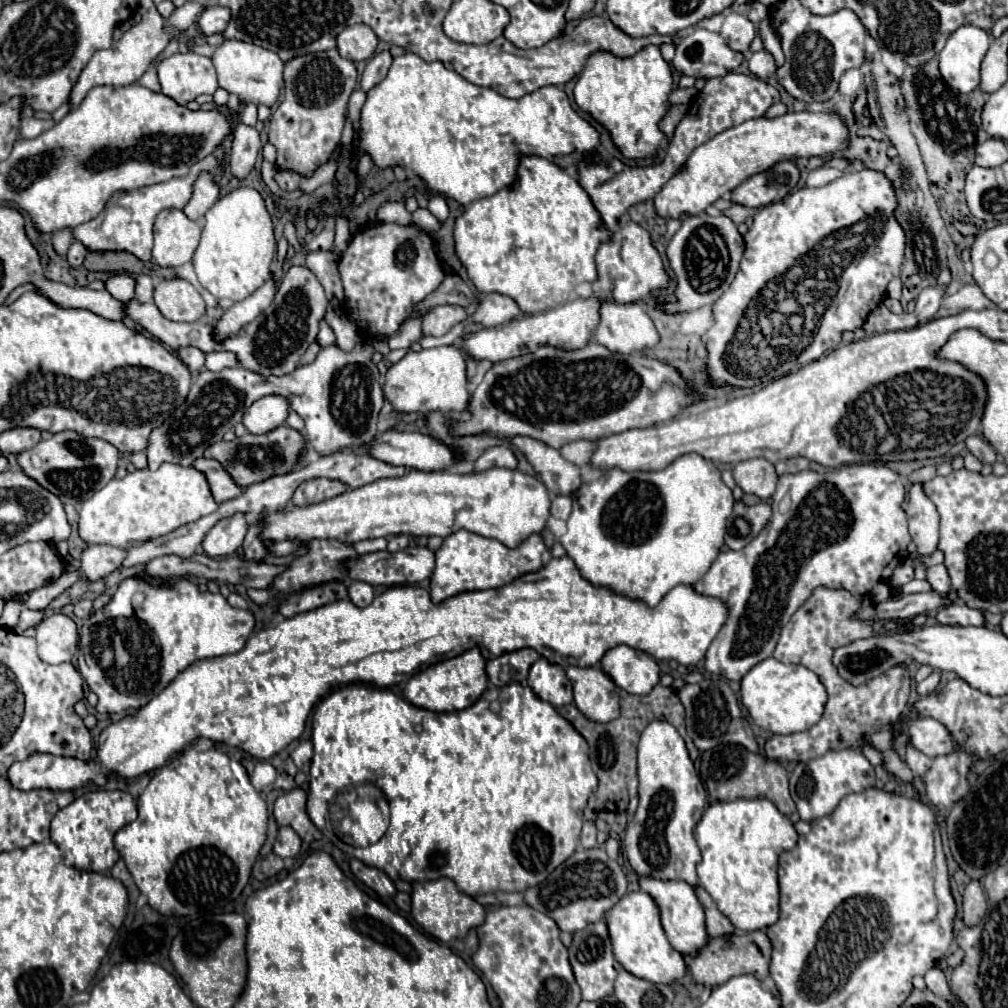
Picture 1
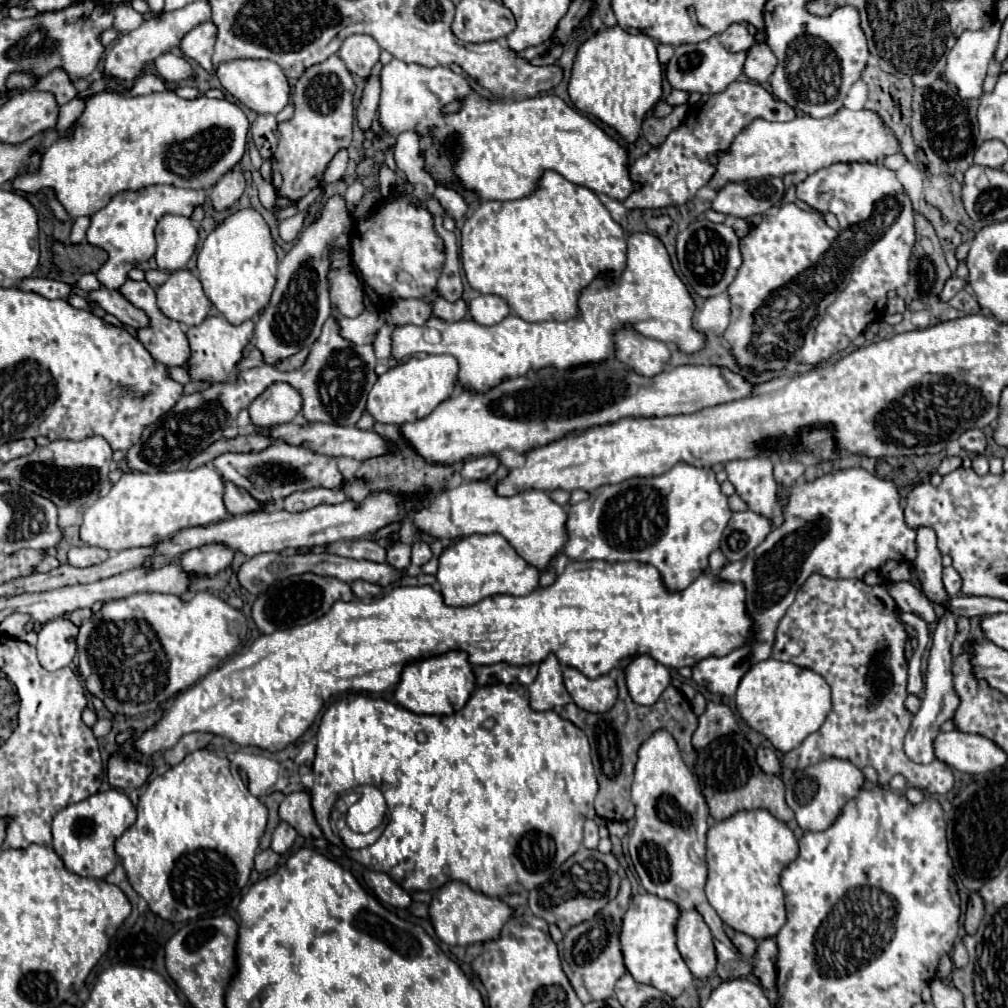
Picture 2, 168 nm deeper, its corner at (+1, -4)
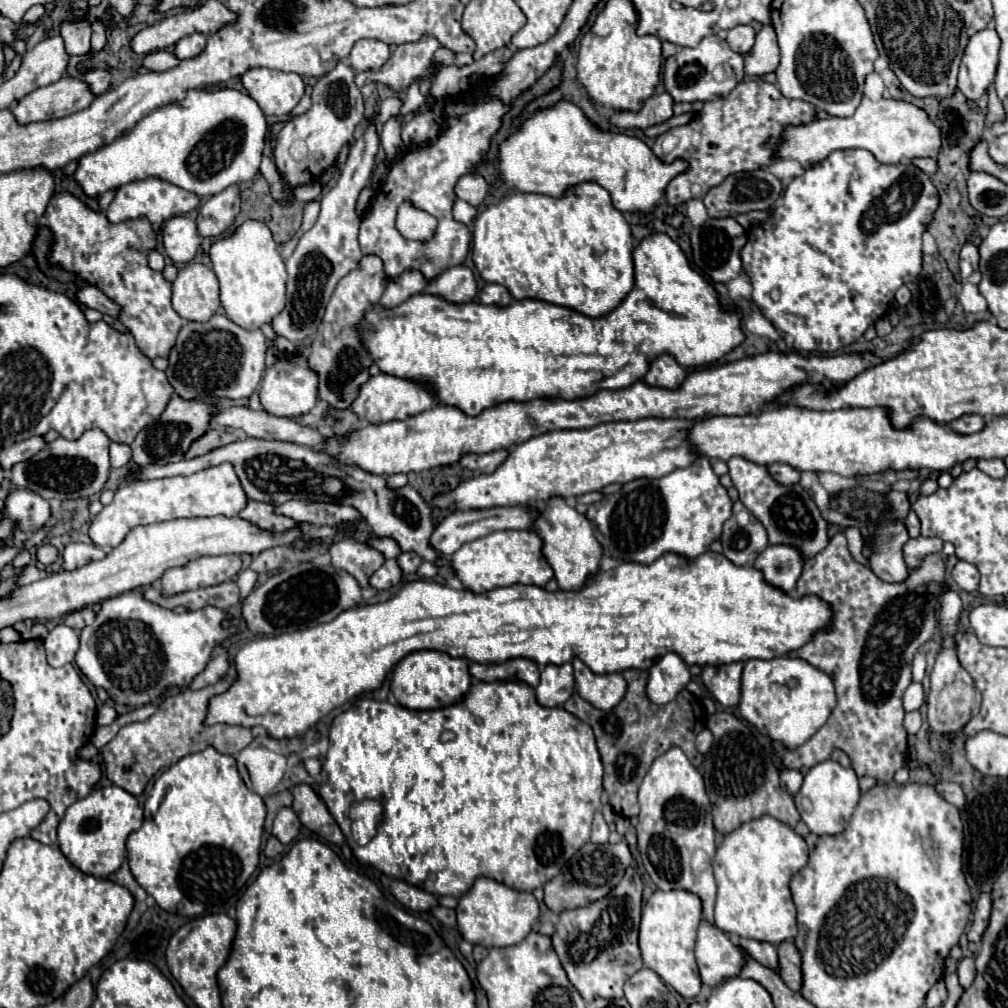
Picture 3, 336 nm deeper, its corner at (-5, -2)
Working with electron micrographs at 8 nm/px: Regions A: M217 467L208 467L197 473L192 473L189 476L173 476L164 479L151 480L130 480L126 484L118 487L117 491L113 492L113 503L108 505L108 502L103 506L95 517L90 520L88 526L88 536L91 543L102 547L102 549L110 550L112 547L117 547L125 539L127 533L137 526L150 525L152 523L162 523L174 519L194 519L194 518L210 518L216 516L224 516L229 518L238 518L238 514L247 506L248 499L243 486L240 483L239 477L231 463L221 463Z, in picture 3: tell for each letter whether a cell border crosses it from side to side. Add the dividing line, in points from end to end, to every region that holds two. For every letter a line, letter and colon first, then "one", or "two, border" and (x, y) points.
A: one

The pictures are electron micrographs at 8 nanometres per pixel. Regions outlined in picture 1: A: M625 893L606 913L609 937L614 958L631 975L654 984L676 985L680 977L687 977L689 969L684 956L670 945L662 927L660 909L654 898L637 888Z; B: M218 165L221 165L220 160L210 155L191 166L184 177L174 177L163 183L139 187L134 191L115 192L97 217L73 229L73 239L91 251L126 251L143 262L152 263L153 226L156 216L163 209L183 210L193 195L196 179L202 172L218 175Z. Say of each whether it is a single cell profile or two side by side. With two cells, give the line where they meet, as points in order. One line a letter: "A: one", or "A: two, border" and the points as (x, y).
A: one
B: one

